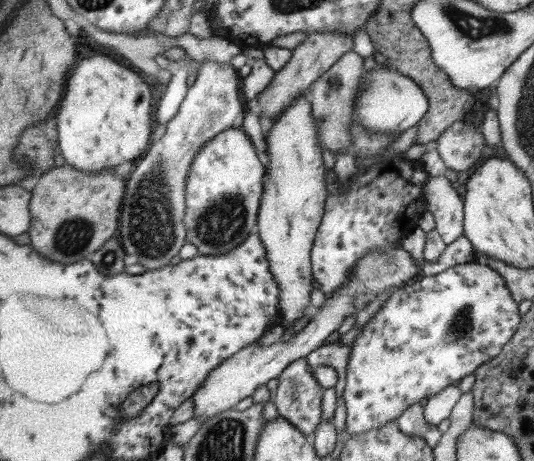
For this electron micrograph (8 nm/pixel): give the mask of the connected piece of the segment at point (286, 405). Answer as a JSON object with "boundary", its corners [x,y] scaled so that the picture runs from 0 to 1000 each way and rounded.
{"boundary":[[[577,777],[552,779],[536,796],[522,816],[521,839],[513,857],[513,874],[522,902],[537,907],[558,931],[569,935],[579,952],[584,950],[592,928],[603,915],[603,857],[607,857],[607,833],[596,829],[590,818],[592,800],[579,792]]]}

